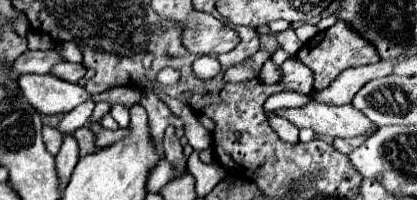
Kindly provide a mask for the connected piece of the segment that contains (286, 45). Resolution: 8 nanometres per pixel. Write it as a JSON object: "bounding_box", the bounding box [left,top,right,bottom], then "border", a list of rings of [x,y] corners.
{"bounding_box":[275,29,303,55],"border":[[[291,29],[281,31],[281,33],[277,33],[275,37],[277,37],[277,43],[279,43],[279,45],[289,53],[289,55],[295,55],[295,53],[301,49],[301,45],[303,45]]]}

